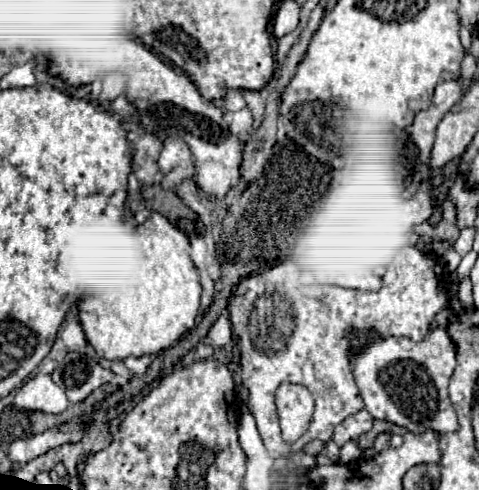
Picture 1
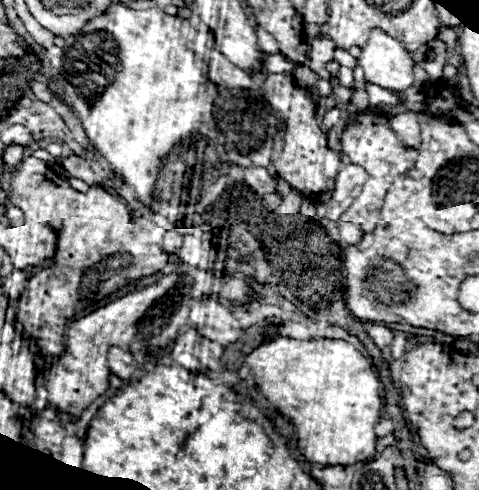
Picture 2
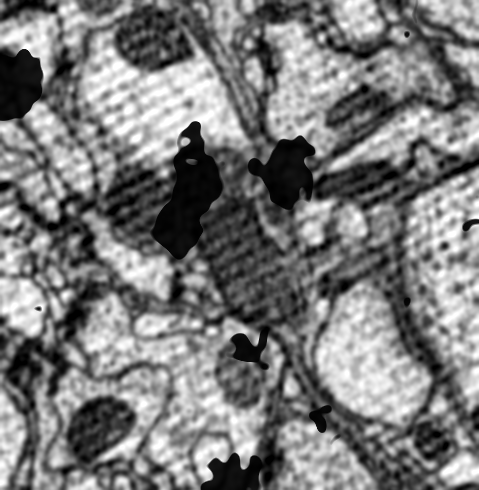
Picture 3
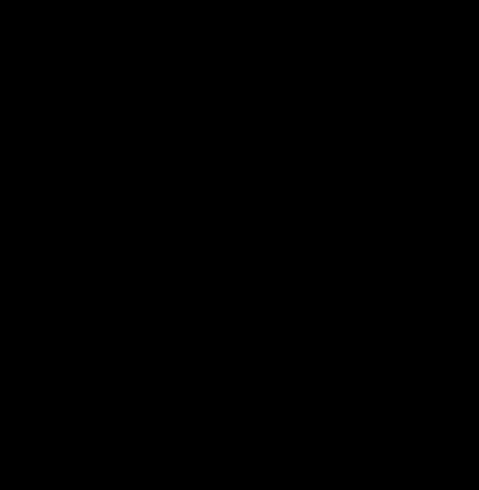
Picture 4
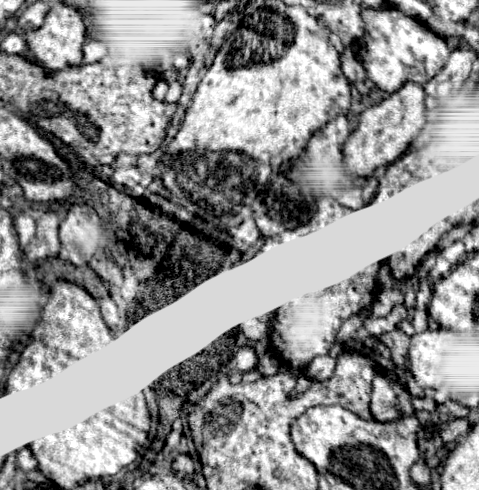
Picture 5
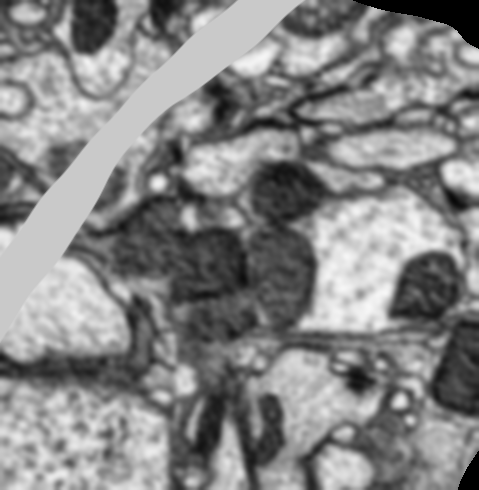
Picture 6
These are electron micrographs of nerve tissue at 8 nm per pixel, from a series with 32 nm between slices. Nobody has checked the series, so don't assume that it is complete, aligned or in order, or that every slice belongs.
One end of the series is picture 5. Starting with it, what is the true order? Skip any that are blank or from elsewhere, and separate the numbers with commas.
5, 6, 2, 3, 1

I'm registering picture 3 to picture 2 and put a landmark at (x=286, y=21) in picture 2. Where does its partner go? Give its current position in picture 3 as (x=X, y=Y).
(x=32, y=197)

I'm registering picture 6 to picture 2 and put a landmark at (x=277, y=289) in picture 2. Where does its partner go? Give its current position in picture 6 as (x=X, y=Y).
(x=162, y=278)

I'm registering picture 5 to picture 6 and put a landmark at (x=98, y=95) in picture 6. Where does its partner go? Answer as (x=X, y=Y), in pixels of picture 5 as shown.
(x=292, y=423)

